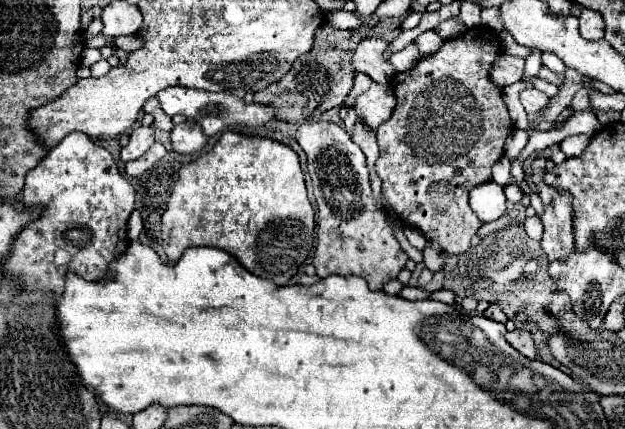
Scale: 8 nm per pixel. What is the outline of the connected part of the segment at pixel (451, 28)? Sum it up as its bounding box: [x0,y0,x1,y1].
[436,18,466,38]

